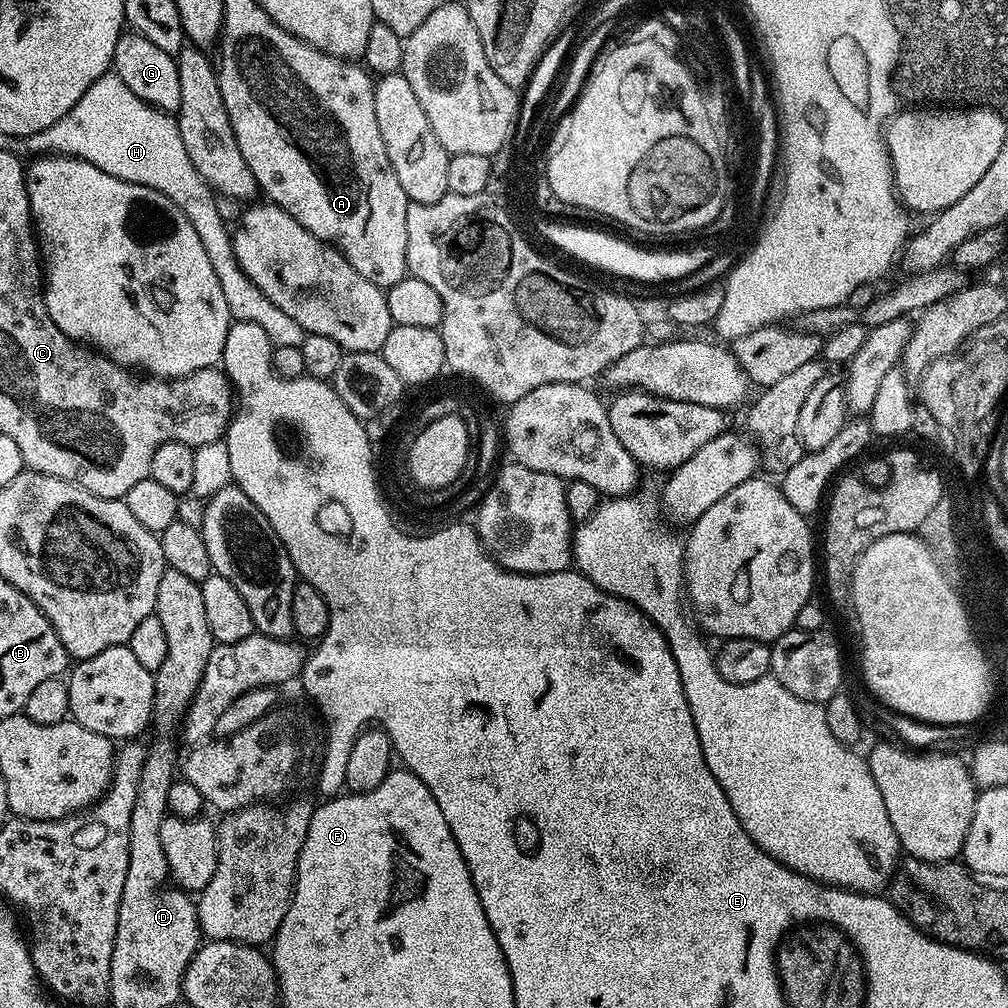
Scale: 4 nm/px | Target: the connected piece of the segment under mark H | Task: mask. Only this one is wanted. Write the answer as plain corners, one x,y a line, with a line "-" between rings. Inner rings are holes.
110,70
102,78
98,78
98,82
94,82
94,86
90,86
90,90
86,90
86,94
82,94
78,102
74,102
71,110
62,118
58,118
58,122
54,122
54,126
33,136
23,137
22,144
26,151
36,152
32,154
77,156
79,160
98,166
98,170
106,170
106,174
114,178
122,178
138,186
150,186
166,194
166,198
170,198
170,202
174,202
174,206
178,206
178,210
182,210
182,214
190,218
194,231
198,233
206,255
210,258
210,266
214,266
214,274
218,274
218,283
222,286
223,296
226,297
226,306
230,306
233,321
254,322
254,326
262,326
262,330
266,330
275,347
300,347
306,335
304,328
298,326
298,322
290,318
290,314
282,314
282,310
278,310
278,306
274,306
274,302
270,302
270,298
266,298
266,294
262,294
262,290
258,290
258,286
254,286
250,278
246,278
242,266
238,266
230,224
228,228
219,206
216,205
217,193
205,182
202,174
194,170
194,162
190,162
189,156
186,155
186,146
182,146
182,134
176,125
175,115
162,112
138,98
138,94
134,94
134,90
130,90
130,86
126,86
126,82
122,82
122,78
118,78
115,71

